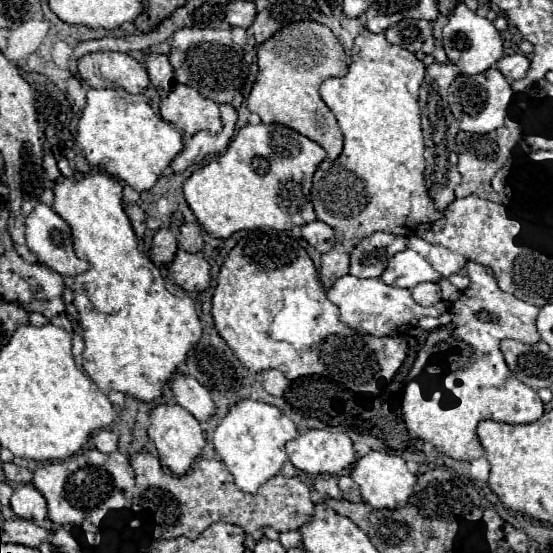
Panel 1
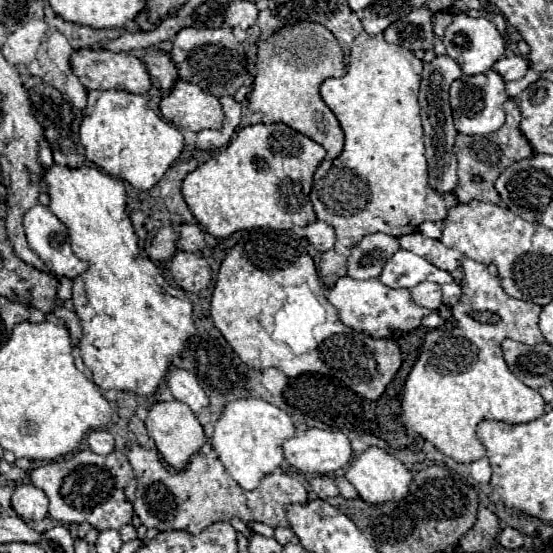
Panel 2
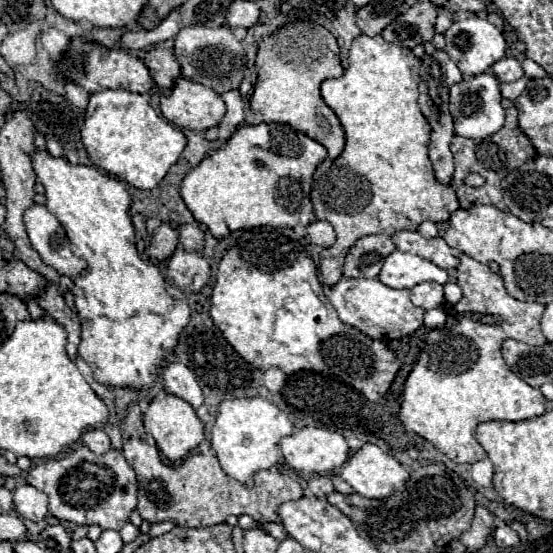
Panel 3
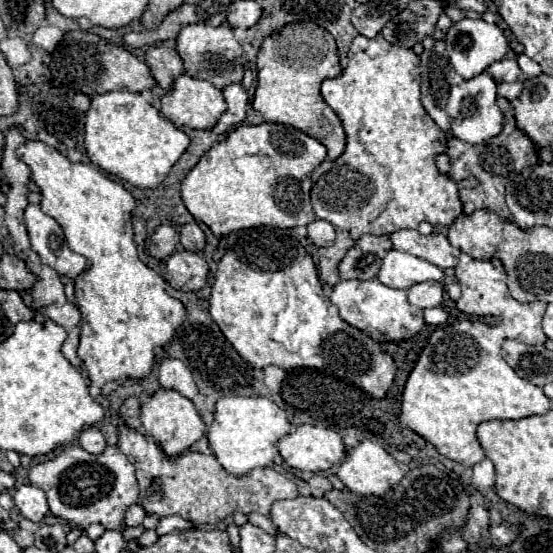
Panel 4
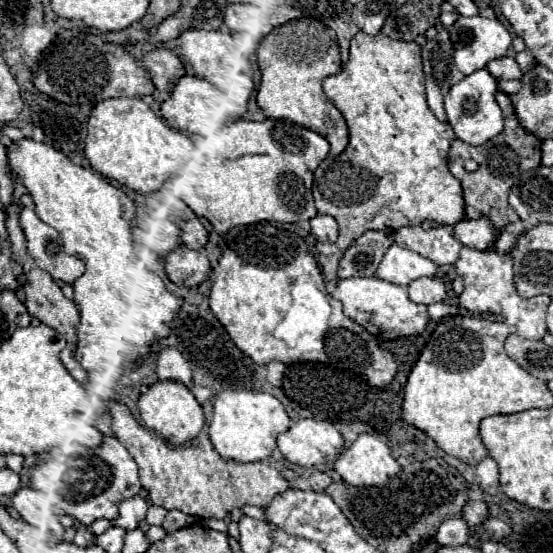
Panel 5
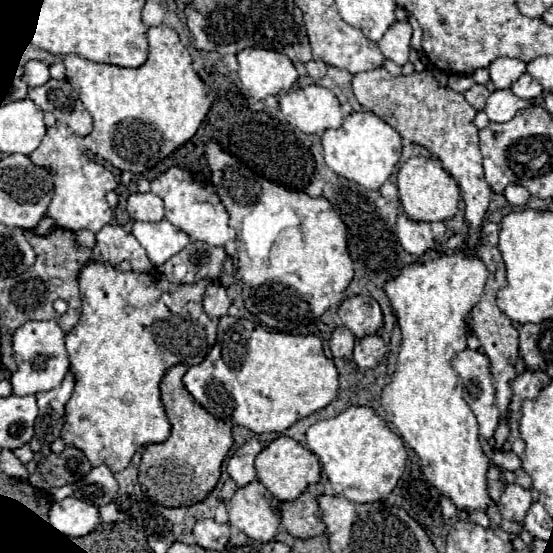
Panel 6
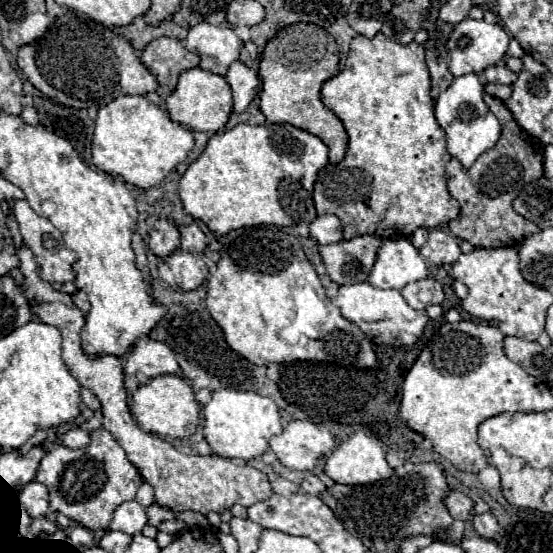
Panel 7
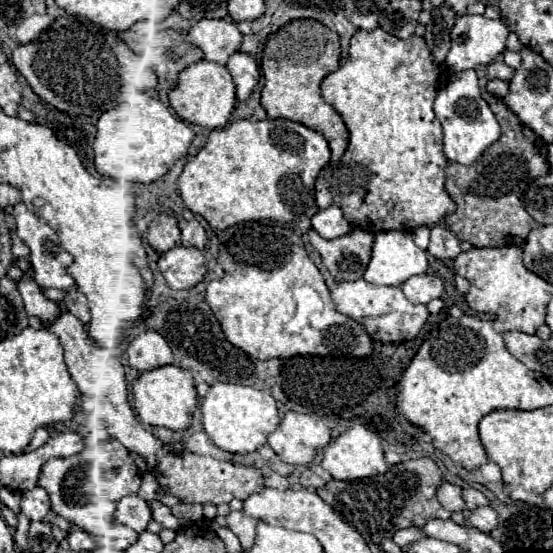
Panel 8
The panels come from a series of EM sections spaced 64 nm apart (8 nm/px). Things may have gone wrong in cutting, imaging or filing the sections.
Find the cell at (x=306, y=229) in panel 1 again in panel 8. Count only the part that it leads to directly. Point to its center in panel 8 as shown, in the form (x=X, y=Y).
(x=331, y=223)

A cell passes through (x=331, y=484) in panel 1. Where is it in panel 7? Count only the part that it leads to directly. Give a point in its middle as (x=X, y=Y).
(x=312, y=485)

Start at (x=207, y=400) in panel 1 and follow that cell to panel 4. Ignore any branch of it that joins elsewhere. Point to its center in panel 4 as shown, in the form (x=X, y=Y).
(x=173, y=375)

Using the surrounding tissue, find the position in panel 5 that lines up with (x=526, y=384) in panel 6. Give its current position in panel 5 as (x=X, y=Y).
(x=3, y=270)

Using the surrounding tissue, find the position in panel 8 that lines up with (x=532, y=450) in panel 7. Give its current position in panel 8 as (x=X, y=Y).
(x=532, y=445)

